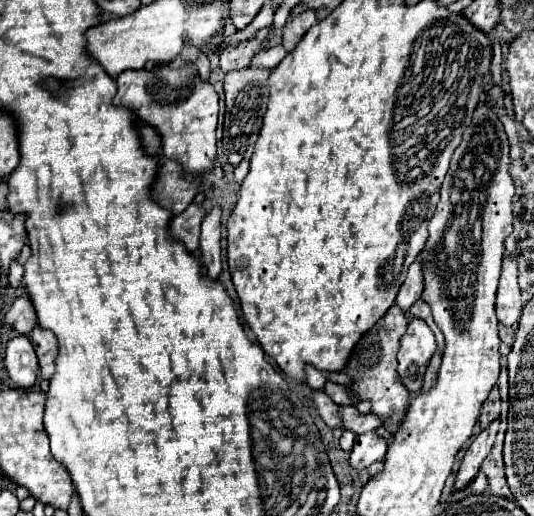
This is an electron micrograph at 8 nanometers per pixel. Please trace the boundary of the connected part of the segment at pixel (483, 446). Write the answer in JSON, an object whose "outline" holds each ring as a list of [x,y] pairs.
{"outline":[[[499,418],[493,420],[485,430],[481,430],[481,432],[473,438],[471,446],[469,446],[467,452],[465,452],[463,464],[461,464],[459,472],[457,472],[455,490],[465,488],[465,486],[475,478],[475,474],[479,472],[481,462],[485,460],[485,456],[487,456],[487,454],[491,452],[491,448],[493,448],[493,442],[495,442],[495,436],[497,436],[497,428],[499,428]]]}

